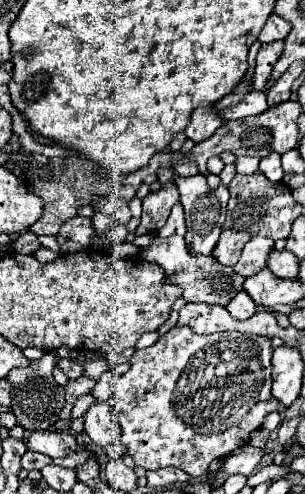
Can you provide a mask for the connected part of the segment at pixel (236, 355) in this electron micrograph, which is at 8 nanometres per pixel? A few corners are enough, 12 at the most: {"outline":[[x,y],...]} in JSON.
{"outline":[[177,325],[113,375],[143,469],[205,477],[271,395],[271,341]]}

